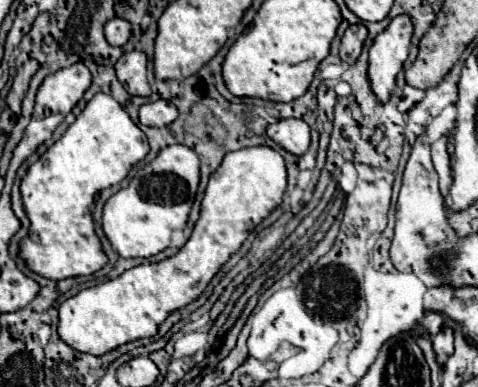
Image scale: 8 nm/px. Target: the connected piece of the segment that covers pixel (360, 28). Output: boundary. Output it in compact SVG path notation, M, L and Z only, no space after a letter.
M364 24L350 26L344 32L342 44L340 44L340 58L342 58L342 62L346 62L346 64L354 64L356 62L356 58L362 52L362 46L364 46L366 36L368 36L368 30L366 30Z

